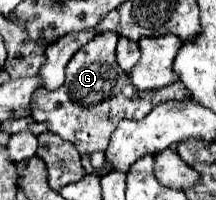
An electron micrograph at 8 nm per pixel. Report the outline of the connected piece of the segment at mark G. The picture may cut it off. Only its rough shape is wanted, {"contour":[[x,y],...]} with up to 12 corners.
{"contour":[[116,32],[72,56],[66,82],[38,88],[30,116],[78,152],[106,152],[122,118],[190,92],[138,92]]}

